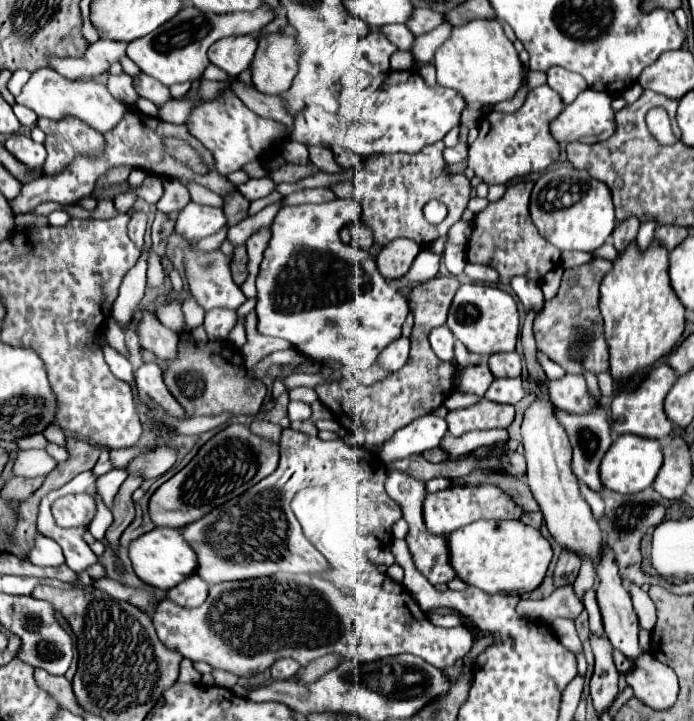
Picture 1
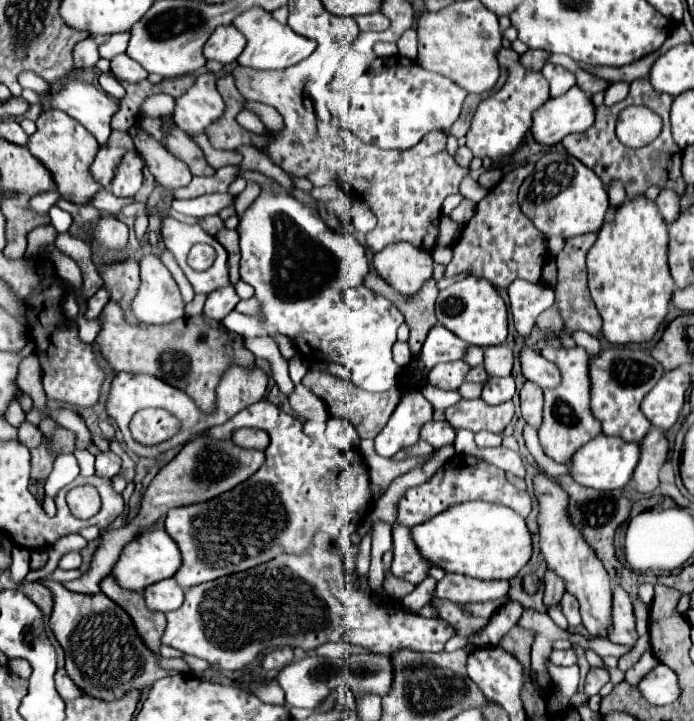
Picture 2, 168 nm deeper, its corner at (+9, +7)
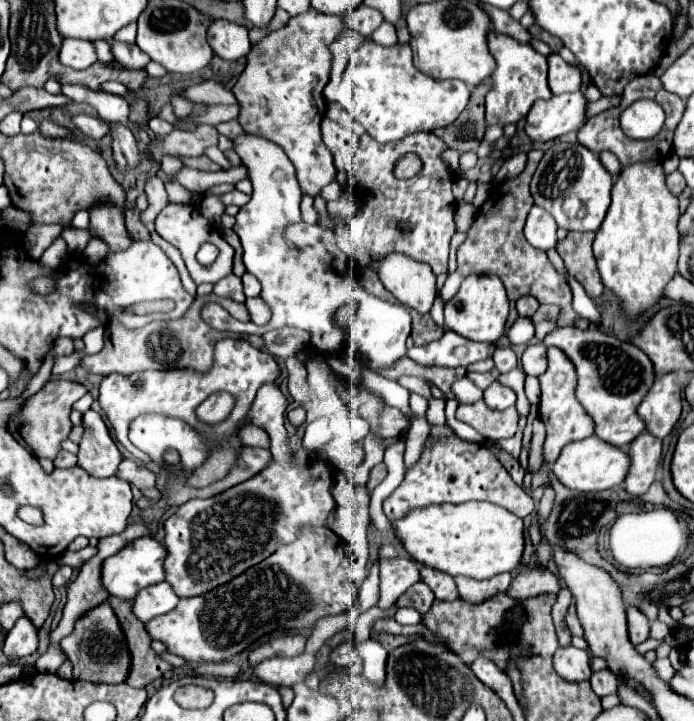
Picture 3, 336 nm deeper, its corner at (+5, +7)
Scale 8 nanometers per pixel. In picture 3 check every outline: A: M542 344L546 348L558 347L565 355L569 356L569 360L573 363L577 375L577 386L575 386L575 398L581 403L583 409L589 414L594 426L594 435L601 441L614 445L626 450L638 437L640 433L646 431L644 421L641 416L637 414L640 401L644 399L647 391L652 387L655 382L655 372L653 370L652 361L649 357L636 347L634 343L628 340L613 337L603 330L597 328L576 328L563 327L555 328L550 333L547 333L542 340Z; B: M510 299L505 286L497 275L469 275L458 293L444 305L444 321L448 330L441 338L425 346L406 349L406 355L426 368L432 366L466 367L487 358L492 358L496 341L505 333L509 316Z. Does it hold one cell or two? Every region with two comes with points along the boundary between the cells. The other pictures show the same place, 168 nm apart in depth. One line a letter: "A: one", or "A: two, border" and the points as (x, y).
A: one
B: two, border (448, 330), (452, 330), (471, 340), (492, 342), (494, 344)

